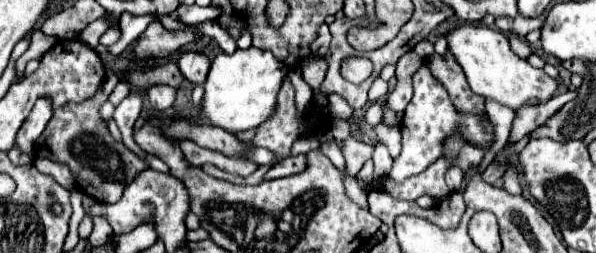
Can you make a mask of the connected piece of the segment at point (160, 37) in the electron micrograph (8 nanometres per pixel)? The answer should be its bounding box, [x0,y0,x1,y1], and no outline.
[134,22,200,60]

